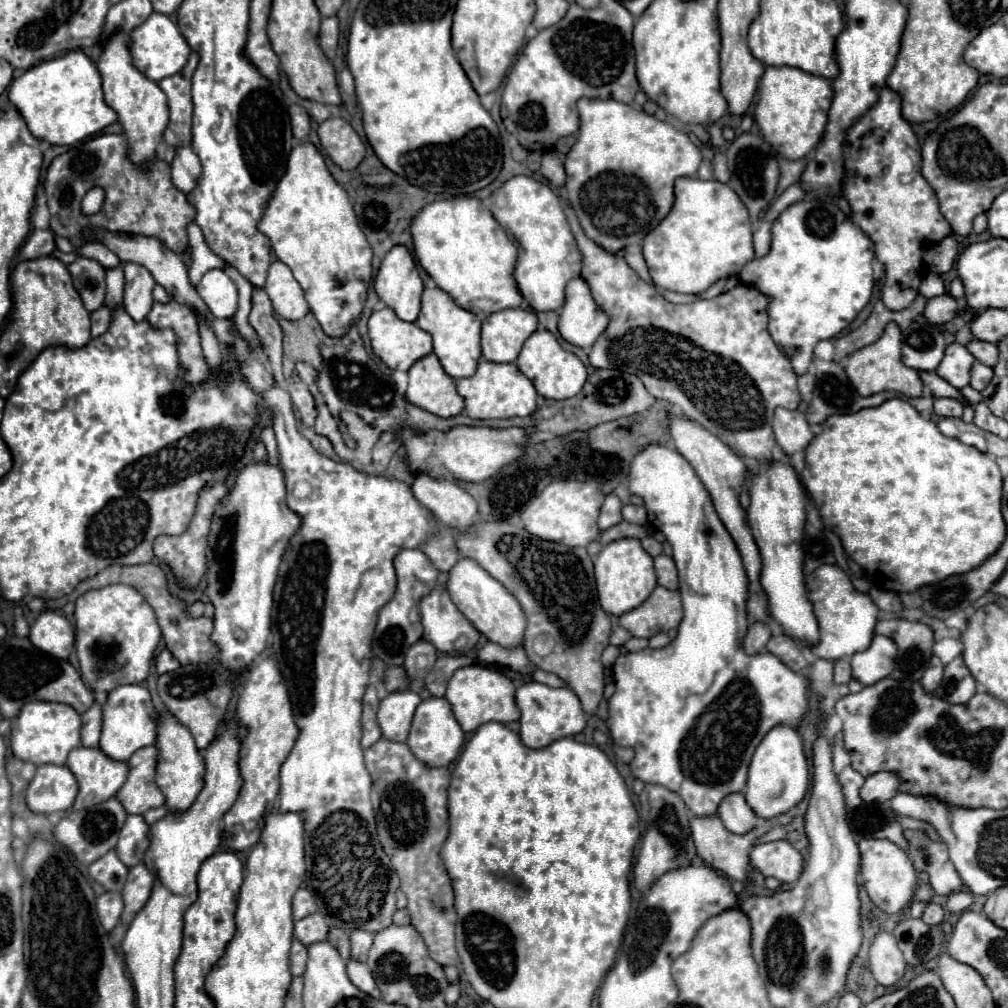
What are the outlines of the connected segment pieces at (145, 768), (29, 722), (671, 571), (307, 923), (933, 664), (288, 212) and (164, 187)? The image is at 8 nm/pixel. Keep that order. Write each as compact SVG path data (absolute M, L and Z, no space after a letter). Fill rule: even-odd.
M142 747L128 759L128 779L116 793L126 813L142 815L148 809L162 807L164 795L154 783L156 773L156 747Z
M32 701L20 709L16 723L10 729L10 747L12 753L22 761L30 761L34 765L64 765L68 753L80 745L80 727L80 715L70 705Z
M658 555L654 557L654 569L658 575L658 585L666 589L678 589L678 573L672 557L668 555Z
M312 913L300 921L294 921L294 937L304 943L316 943L328 939L328 925L322 913Z
M934 657L934 659L930 661L928 671L926 671L924 677L922 677L922 685L924 685L924 689L926 689L926 691L934 691L934 689L940 685L942 675L944 675L944 663L942 663L940 659Z
M304 141L292 149L292 155L288 155L286 171L268 199L268 205L258 221L258 231L270 239L276 257L292 269L296 281L306 293L310 311L322 329L334 337L344 335L356 323L366 301L368 283L372 279L372 249L358 227L348 193L336 183L336 179L332 179L324 157L312 143Z
M98 135L58 155L46 171L44 191L52 215L50 229L70 239L72 245L82 245L84 227L102 227L118 233L156 237L178 255L188 247L186 227L194 221L194 207L186 195L174 187L168 163L158 159L148 171L130 163L124 135ZM92 187L104 189L104 205L100 213L84 215L80 201Z

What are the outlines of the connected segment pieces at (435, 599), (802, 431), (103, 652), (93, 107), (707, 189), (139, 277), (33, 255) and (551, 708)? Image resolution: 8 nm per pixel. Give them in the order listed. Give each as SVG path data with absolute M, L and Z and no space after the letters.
M436 587L420 603L424 639L440 653L462 653L474 649L480 633L452 603L446 587Z
M776 409L772 429L776 443L784 451L784 455L794 455L798 451L804 451L814 437L804 413L800 411Z
M114 583L86 591L76 599L74 617L80 671L96 693L108 693L118 685L142 683L148 677L150 661L160 641L160 627L152 607L136 589Z
M68 51L62 57L34 65L12 81L8 99L26 121L30 133L50 145L74 145L118 121L116 111L104 103L102 79L96 65L82 51Z
M680 177L674 183L674 205L670 213L656 225L642 243L642 255L646 259L650 277L658 289L678 293L702 293L718 279L738 273L748 261L754 259L752 225L744 203L738 195L720 181L700 181L696 177Z
M126 263L124 265L126 275L126 287L124 287L124 309L134 321L144 321L146 315L152 309L152 289L156 285L152 273L138 265L138 263Z
M36 229L32 231L32 235L26 239L24 247L20 249L22 259L38 259L38 257L46 257L54 251L56 243L54 243L54 233L50 229Z
M530 681L530 683L518 687L516 703L518 703L520 713L522 713L520 737L522 737L522 743L526 747L532 747L532 749L548 747L552 741L562 739L562 737L570 737L570 735L578 735L586 727L586 713L582 711L580 699L568 687L554 689L554 687L548 687L544 683Z

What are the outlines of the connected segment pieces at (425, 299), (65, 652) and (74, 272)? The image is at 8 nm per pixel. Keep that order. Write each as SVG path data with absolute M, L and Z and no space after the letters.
M424 289L422 293L422 309L416 319L416 325L428 331L434 339L434 353L438 355L444 371L452 379L464 379L476 373L478 361L482 359L480 351L480 317L458 307L454 299L442 289Z
M44 611L32 623L28 639L44 653L50 653L58 659L68 659L74 647L74 629L64 615L56 611Z
M78 257L74 263L66 265L70 275L72 275L72 283L86 307L86 311L96 311L104 305L104 295L106 295L106 269L96 263L94 259L86 259L86 257Z

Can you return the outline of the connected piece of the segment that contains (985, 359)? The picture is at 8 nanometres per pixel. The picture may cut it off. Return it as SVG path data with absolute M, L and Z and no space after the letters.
M974 339L974 341L970 341L970 343L966 345L966 349L968 349L980 363L984 363L984 365L988 365L988 367L996 365L996 361L998 361L998 347L996 347L994 343L986 343L986 341Z

